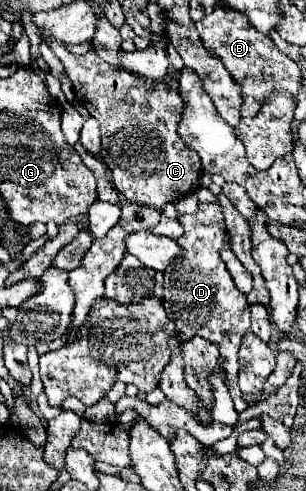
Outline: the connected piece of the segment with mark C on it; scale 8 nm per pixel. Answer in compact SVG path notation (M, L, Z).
M49 40L49 48L63 62L73 84L73 94L101 124L103 164L113 174L113 186L127 200L163 208L199 188L201 160L177 134L183 100L161 80L143 80L125 70L115 70L93 52L73 54L63 44Z

